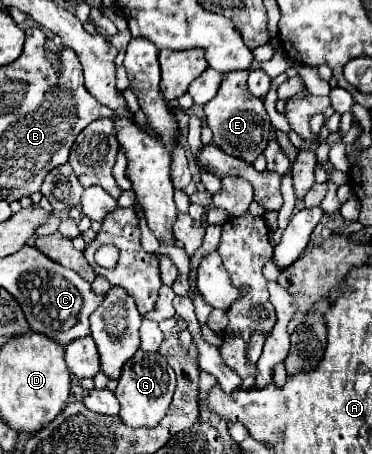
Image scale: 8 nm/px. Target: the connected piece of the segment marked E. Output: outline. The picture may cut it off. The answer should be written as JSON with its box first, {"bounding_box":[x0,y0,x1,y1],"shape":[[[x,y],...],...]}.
{"bounding_box":[205,70,273,162],"shape":[[[247,70],[231,72],[223,76],[217,96],[205,104],[205,120],[213,132],[215,146],[219,146],[229,156],[241,158],[245,162],[253,162],[267,148],[273,128],[263,108],[263,100],[251,96],[251,92],[247,90],[247,76],[249,76]]]}

